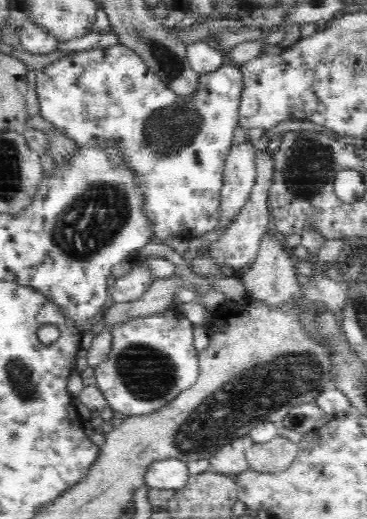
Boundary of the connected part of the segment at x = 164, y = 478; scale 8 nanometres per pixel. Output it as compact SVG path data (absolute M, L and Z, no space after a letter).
M178 459L157 460L150 464L145 474L149 489L182 489L190 480L187 463Z

